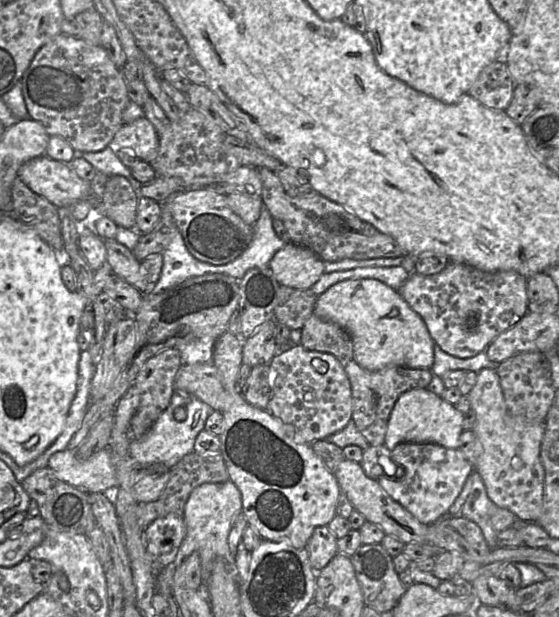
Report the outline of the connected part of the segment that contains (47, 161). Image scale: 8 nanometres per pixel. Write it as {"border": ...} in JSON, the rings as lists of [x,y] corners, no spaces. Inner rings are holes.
{"border":[[[46,155],[24,163],[17,175],[33,192],[57,208],[95,197],[91,182],[80,179],[69,164]]]}

